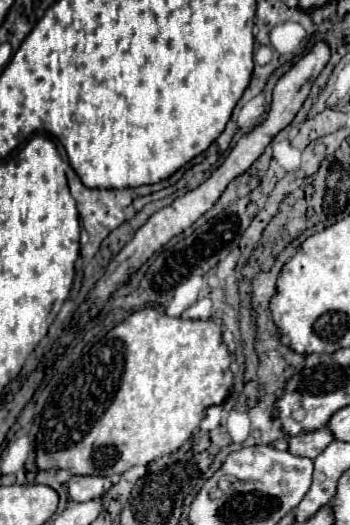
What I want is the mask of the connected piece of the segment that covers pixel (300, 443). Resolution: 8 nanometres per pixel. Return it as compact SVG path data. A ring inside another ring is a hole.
M322 427L316 429L314 433L300 433L298 437L290 437L288 439L288 451L296 457L308 457L308 459L316 459L332 441L332 433Z

